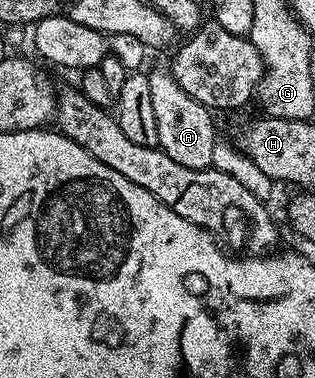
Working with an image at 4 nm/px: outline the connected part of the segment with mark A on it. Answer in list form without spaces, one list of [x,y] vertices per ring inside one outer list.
[[[165,70],[149,72],[152,85],[152,110],[156,113],[156,129],[158,130],[158,147],[165,155],[172,157],[176,165],[184,165],[188,169],[213,168],[214,163],[214,119],[211,108],[194,100],[177,84],[170,73]]]

